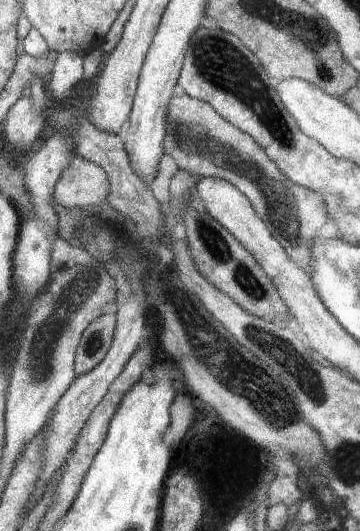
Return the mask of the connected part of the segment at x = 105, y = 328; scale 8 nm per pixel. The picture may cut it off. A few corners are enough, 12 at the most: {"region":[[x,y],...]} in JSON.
{"region":[[100,314],[82,333],[76,377],[110,351],[117,315]]}

